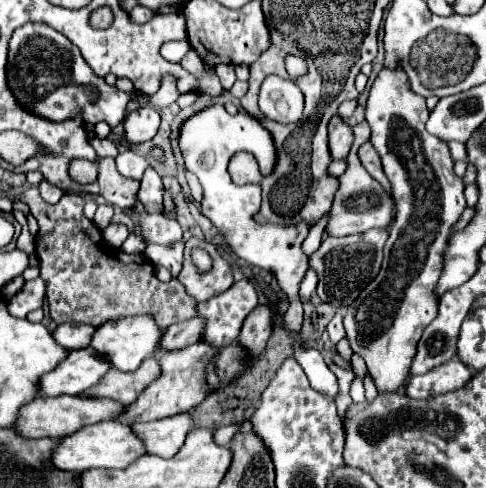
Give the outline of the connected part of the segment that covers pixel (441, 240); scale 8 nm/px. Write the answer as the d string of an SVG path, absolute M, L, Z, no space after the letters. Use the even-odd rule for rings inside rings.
M381 70L375 78L367 106L365 118L373 130L371 144L381 156L383 170L391 182L391 194L397 204L397 218L391 226L391 234L385 244L385 258L381 272L377 278L367 284L367 288L359 294L359 300L347 308L347 316L343 320L347 338L351 342L353 352L361 354L367 362L367 368L375 380L379 392L399 390L409 378L409 366L415 356L417 342L431 320L435 320L439 312L439 298L435 292L435 282L439 282L439 274L443 272L443 252L447 250L449 238L453 236L453 226L459 222L465 210L463 196L463 180L453 172L453 158L449 146L437 136L429 134L425 122L429 118L429 110L425 106L425 98L417 96L409 90L407 76L401 70Z

